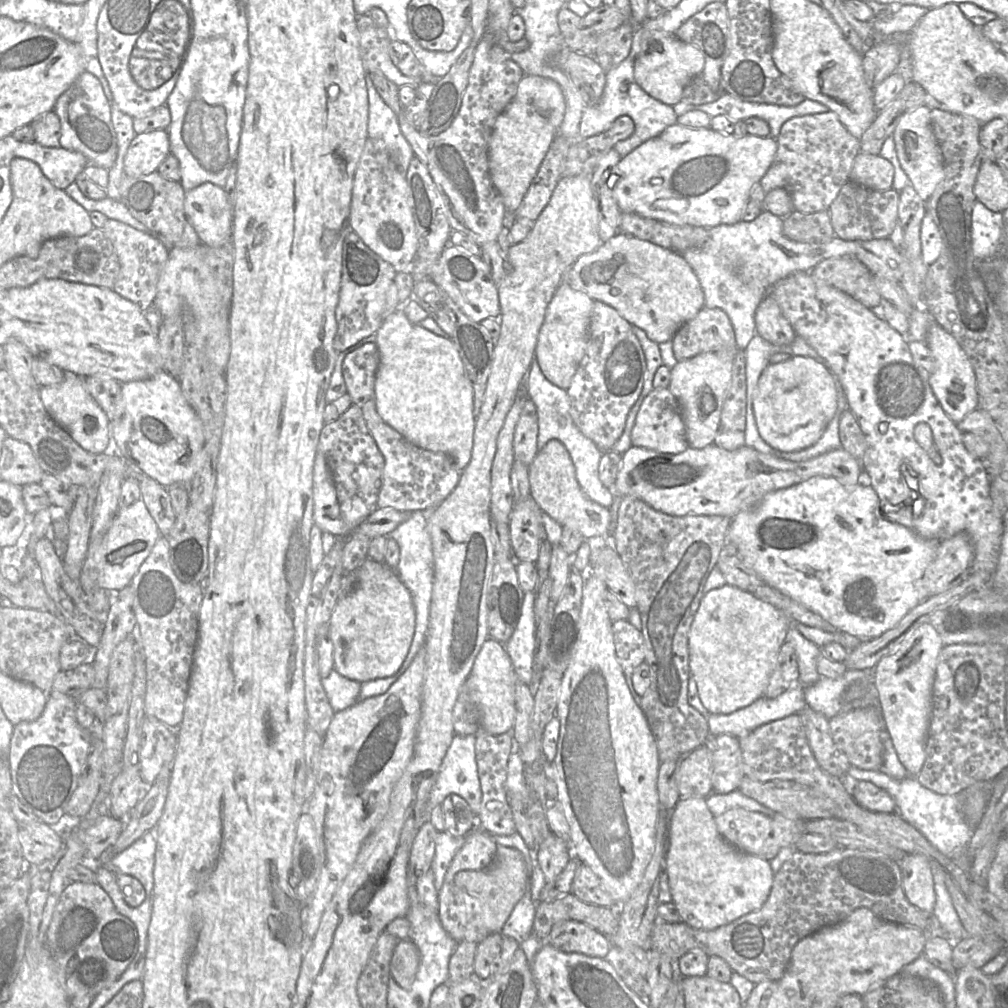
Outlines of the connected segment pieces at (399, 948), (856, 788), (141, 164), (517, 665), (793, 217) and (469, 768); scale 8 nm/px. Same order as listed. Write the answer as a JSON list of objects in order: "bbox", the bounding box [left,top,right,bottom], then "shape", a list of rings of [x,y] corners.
[{"bbox":[390,939,419,989],"shape":[[[409,939],[399,940],[390,961],[390,975],[398,986],[407,989],[415,979],[419,963],[416,945]]]},{"bbox":[850,781,896,812],"shape":[[[859,781],[854,785],[851,784],[850,795],[860,807],[868,811],[896,812],[896,803],[890,794],[870,782]]]},{"bbox":[124,129,170,177],"shape":[[[166,129],[137,134],[124,157],[124,174],[138,177],[156,172],[168,155],[170,143]]]},{"bbox":[504,592,538,686],"shape":[[[535,592],[526,593],[521,618],[510,639],[504,643],[520,682],[527,686],[531,684],[534,675],[538,628],[535,598]]]},{"bbox":[783,211,836,243],"shape":[[[793,211],[783,220],[783,232],[790,240],[804,243],[822,243],[836,237],[827,211],[813,214]]]},{"bbox":[430,735,482,813],"shape":[[[476,735],[454,736],[430,793],[430,810],[440,805],[447,796],[456,794],[464,798],[475,813],[478,812],[482,791],[477,772],[475,744]]]}]

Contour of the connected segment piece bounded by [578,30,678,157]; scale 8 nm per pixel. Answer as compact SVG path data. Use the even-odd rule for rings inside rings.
M634 30L631 51L626 59L606 72L606 85L599 102L589 104L582 115L579 125L579 137L590 138L610 129L614 121L620 116L629 116L634 124L635 131L627 139L615 144L614 149L624 157L645 141L657 137L667 127L677 124L678 115L673 106L666 105L647 94L635 81L634 61L640 50L640 31Z

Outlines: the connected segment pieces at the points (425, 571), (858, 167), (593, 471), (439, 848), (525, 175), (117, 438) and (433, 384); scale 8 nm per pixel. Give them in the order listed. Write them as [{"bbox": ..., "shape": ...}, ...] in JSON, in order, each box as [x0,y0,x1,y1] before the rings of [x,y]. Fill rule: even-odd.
[{"bbox":[359,512,434,700],"shape":[[[412,512],[407,520],[402,522],[387,536],[394,539],[399,546],[400,557],[399,562],[395,567],[395,572],[404,587],[409,592],[414,605],[416,615],[415,633],[409,652],[399,670],[392,676],[361,683],[359,700],[365,700],[385,693],[389,687],[405,672],[419,649],[425,646],[426,642],[434,579],[433,551],[430,534],[427,527],[426,512]]]},{"bbox":[849,152,893,190],"shape":[[[860,152],[854,159],[849,181],[874,190],[892,189],[893,164],[877,155]]]},{"bbox":[524,361,613,508],"shape":[[[533,361],[524,380],[527,398],[534,403],[538,415],[538,451],[542,450],[550,441],[561,442],[571,457],[575,468],[577,481],[584,494],[592,501],[610,508],[613,494],[610,489],[601,482],[598,474],[599,462],[602,457],[602,450],[586,437],[576,427],[570,415],[570,398],[567,390],[559,388],[547,380],[541,372],[538,364]]]},{"bbox":[431,831,465,893],"shape":[[[438,831],[435,834],[435,855],[431,869],[433,872],[434,888],[437,890],[437,893],[443,886],[445,874],[453,858],[463,847],[465,840],[465,837],[453,837],[443,831]]]},{"bbox":[488,75,565,212],"shape":[[[524,75],[514,98],[497,117],[488,147],[489,174],[507,212],[517,212],[522,204],[542,160],[559,132],[565,110],[565,97],[556,81],[538,75]]]},{"bbox":[108,370,205,487],"shape":[[[159,370],[150,378],[122,383],[121,391],[124,413],[110,421],[108,454],[118,454],[164,487],[174,483],[188,485],[205,462],[204,434],[200,419],[182,393],[179,380]]]},{"bbox":[374,306,474,471],"shape":[[[402,306],[386,317],[374,336],[379,352],[374,383],[375,405],[379,416],[414,446],[443,453],[453,460],[459,471],[465,469],[473,449],[474,393],[454,343],[411,323]]]}]

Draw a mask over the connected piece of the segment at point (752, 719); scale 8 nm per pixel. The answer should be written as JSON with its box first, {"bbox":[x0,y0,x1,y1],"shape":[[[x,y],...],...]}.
{"bbox":[707,680,805,737],"shape":[[[798,680],[776,698],[763,696],[734,713],[711,714],[707,718],[708,730],[711,736],[728,734],[742,737],[764,724],[800,714],[805,706],[805,687]]]}

